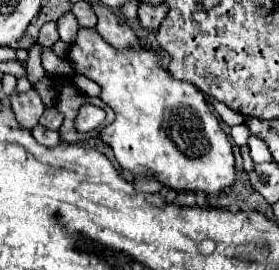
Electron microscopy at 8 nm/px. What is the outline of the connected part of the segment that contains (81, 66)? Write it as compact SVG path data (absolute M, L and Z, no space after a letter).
M80 29L76 41L70 45L68 59L74 63L76 71L96 81L102 87L102 101L106 101L114 111L116 119L106 129L102 129L100 139L108 143L124 171L136 177L154 177L164 187L182 191L202 191L206 195L220 195L224 189L232 187L236 181L234 153L228 135L222 131L220 121L208 109L204 95L188 81L174 79L162 65L160 57L152 49L142 51L114 51L96 29Z

